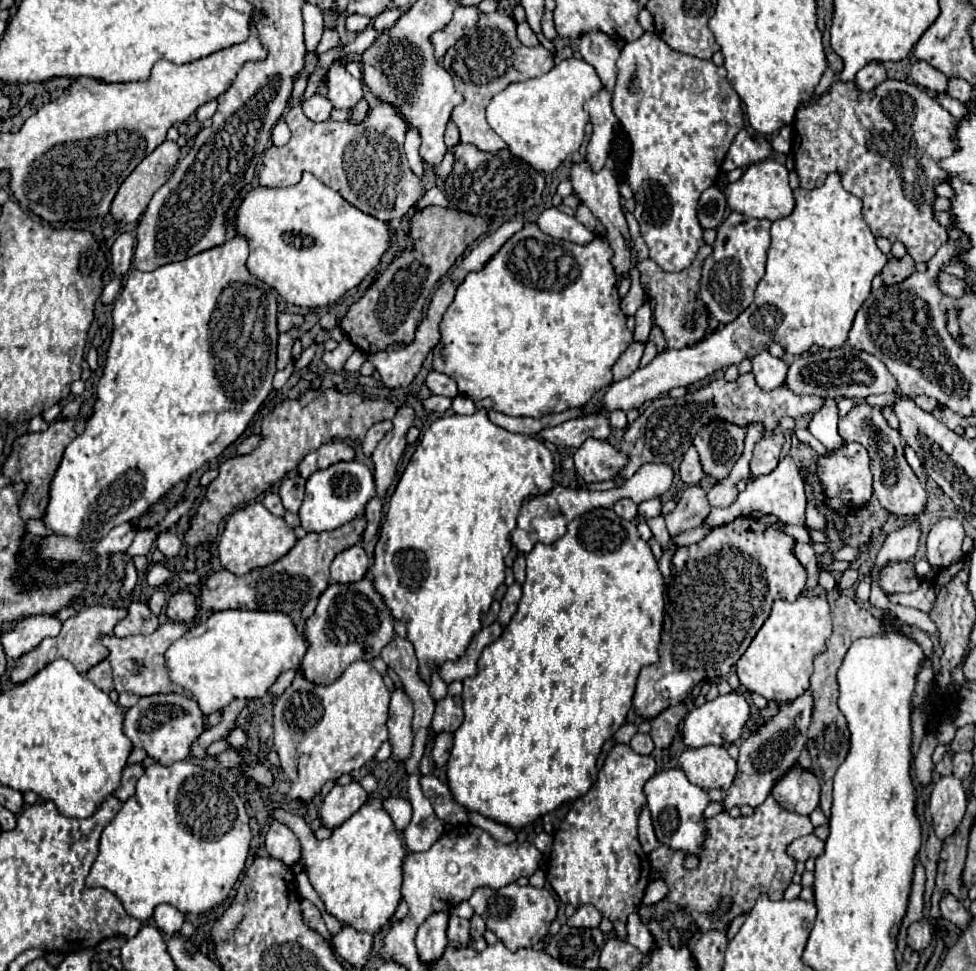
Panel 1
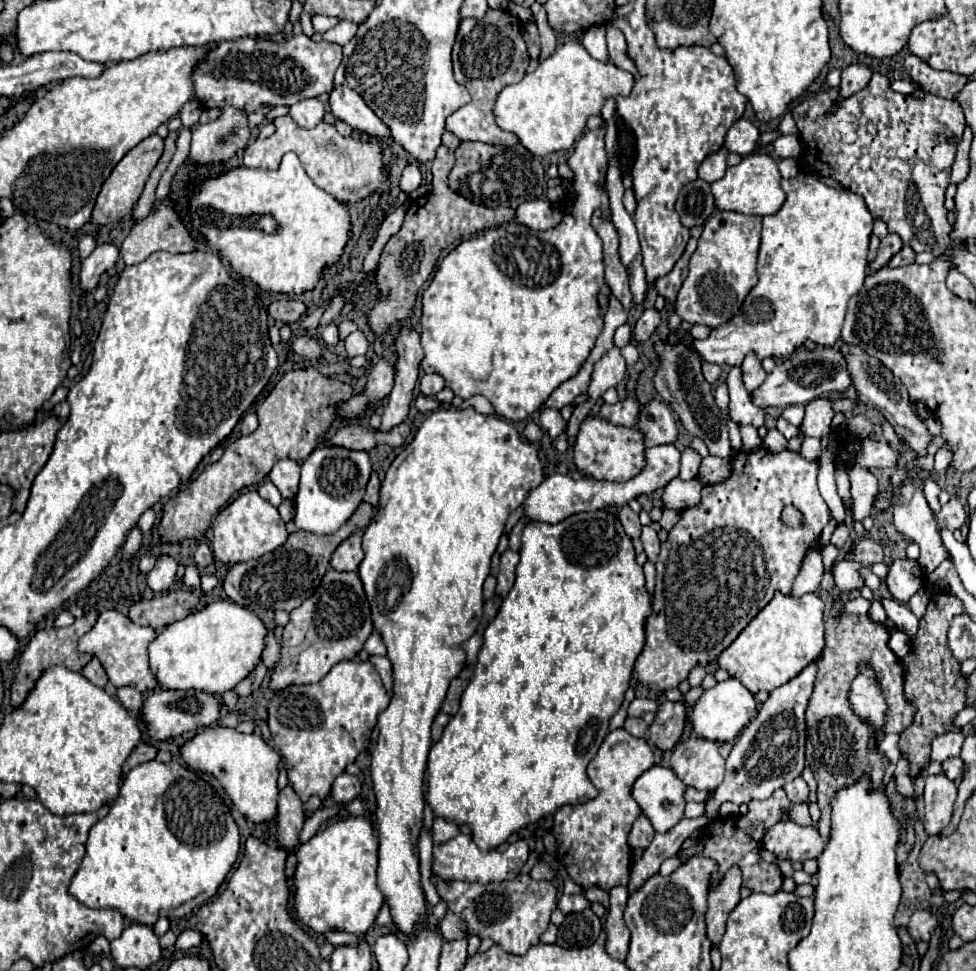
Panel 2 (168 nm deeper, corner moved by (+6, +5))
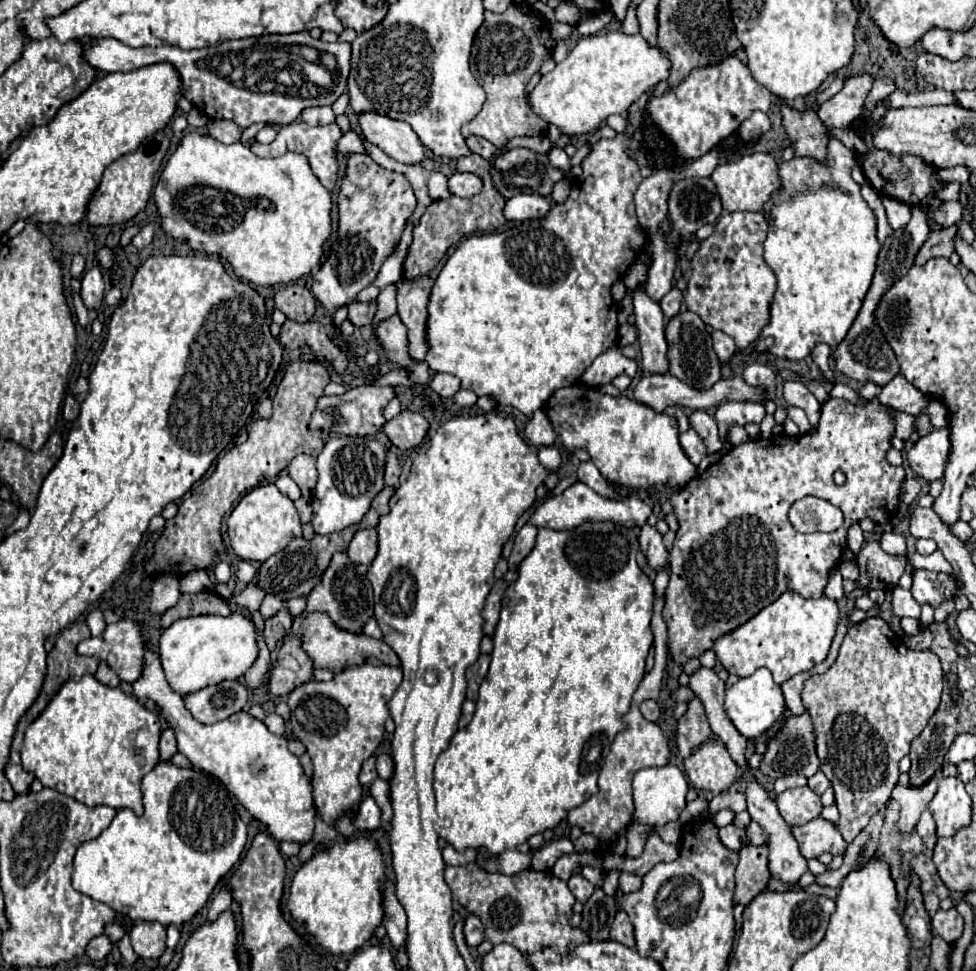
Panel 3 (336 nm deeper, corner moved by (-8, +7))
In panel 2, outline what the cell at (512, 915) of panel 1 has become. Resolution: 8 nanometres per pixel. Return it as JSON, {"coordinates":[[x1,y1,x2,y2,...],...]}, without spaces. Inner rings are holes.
{"coordinates":[[433,875,431,883,435,885,439,897,445,901,447,909,465,919,467,929,471,935,479,935,481,939,489,937,493,939,499,947,503,947,507,953,513,955,525,955,525,951,531,945,541,943,541,935,547,931,550,924,551,913,557,909,557,891,551,881,535,881,531,875,517,875,513,881,503,881,503,883,489,883,489,885,479,885,479,883,465,883,465,881,443,881,441,877]]}

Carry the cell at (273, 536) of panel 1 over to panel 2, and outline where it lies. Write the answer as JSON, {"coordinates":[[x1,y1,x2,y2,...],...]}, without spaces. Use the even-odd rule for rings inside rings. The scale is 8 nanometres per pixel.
{"coordinates":[[255,489,241,493,233,503,229,503,213,521,213,555,215,559,235,565,241,561,251,561,261,557,267,551,277,549,281,543,287,539,285,531,285,521,281,519,279,511,269,503,259,497]]}

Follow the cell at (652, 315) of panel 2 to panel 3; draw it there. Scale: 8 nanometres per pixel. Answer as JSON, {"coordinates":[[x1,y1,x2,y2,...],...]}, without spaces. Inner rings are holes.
{"coordinates":[[671,289,663,299,661,299,661,311,663,311,663,315,667,317,667,319,671,319,671,317,675,317,677,313,679,313,679,309,681,309,681,299,683,299,683,293,679,291,679,289]]}

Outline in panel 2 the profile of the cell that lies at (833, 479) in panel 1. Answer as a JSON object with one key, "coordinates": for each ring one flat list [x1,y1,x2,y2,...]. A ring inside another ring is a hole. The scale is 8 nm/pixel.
{"coordinates":[[863,439,861,441,861,455,857,455,857,463,865,469,877,469,877,467,889,467,893,469,899,463,899,451,889,447,887,443,875,441,875,439]]}

